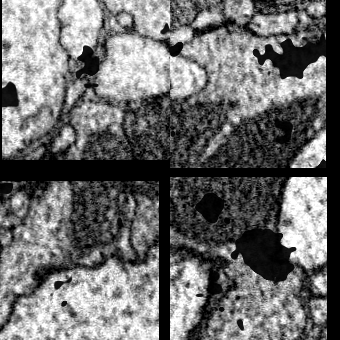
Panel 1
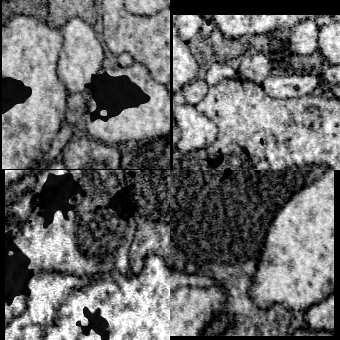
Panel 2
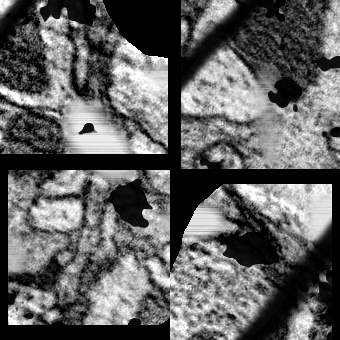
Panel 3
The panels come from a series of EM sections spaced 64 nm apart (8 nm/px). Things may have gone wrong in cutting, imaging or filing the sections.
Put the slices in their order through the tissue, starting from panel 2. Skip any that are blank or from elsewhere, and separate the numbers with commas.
2, 1, 3

